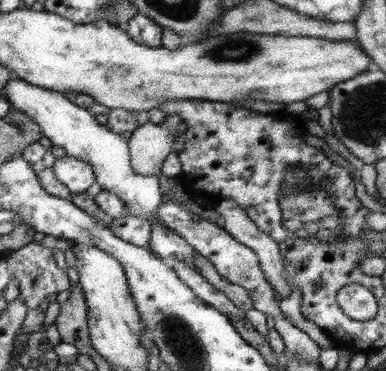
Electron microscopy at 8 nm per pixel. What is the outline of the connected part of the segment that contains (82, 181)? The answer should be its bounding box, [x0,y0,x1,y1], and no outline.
[53,155,96,194]

